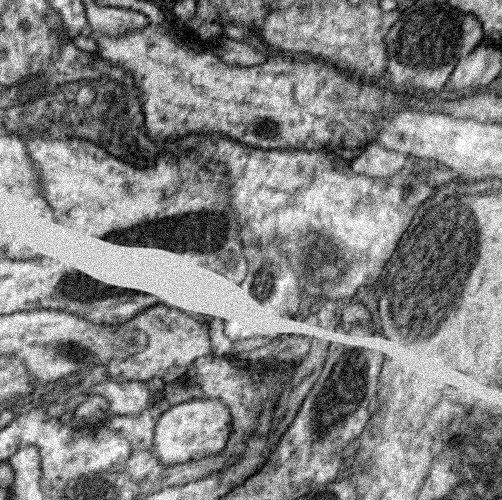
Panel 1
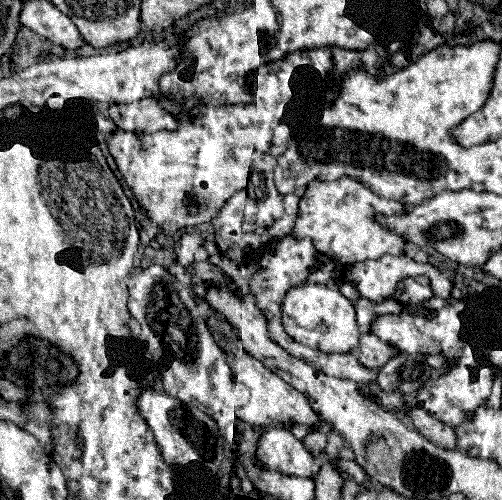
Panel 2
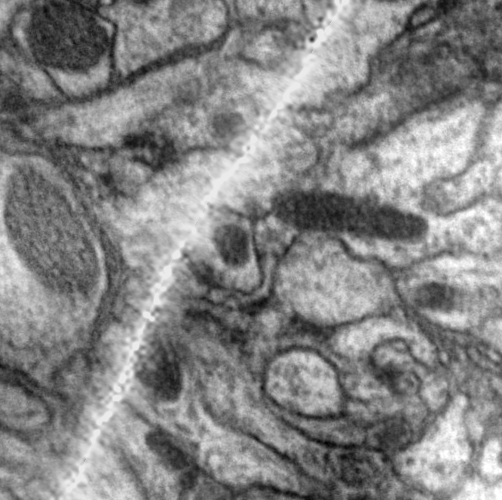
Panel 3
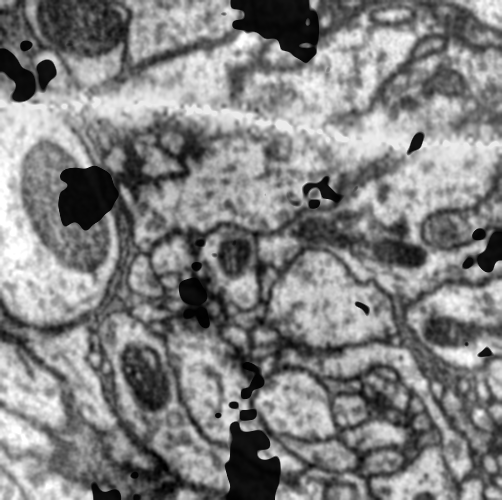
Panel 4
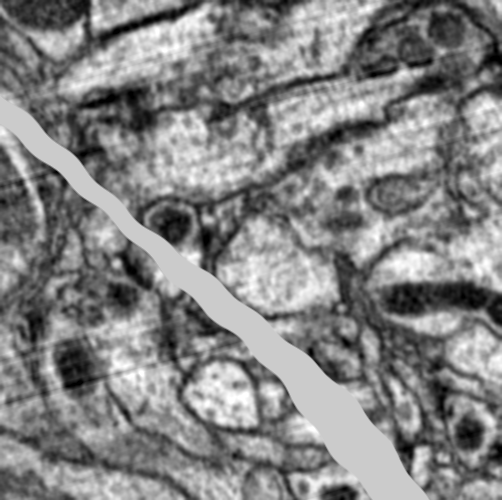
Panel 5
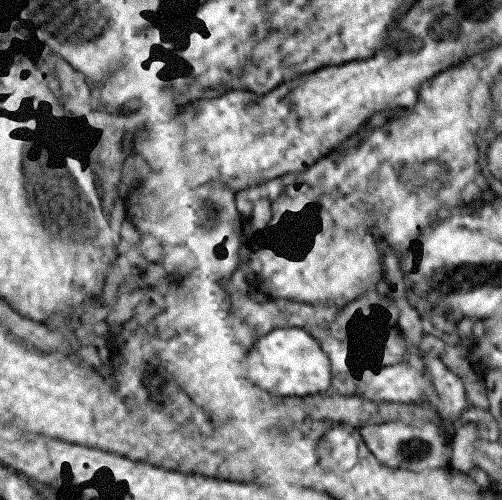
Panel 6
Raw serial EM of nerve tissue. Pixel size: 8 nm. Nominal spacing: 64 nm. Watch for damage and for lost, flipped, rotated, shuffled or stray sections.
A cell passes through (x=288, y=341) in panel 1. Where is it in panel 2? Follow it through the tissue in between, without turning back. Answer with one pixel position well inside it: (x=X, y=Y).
(x=205, y=271)

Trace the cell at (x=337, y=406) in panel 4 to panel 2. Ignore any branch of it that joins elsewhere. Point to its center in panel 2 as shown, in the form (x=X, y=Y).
(x=446, y=333)

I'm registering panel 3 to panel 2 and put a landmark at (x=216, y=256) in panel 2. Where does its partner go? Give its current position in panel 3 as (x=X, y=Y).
(x=194, y=280)

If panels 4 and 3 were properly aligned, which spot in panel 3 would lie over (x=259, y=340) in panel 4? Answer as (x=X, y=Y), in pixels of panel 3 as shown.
(x=264, y=323)

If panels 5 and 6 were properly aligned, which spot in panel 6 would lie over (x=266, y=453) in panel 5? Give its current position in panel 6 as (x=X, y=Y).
(x=339, y=412)

